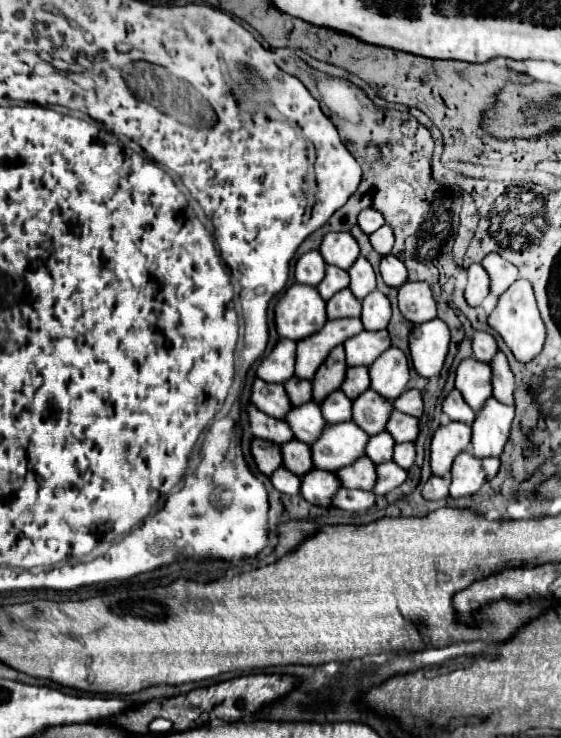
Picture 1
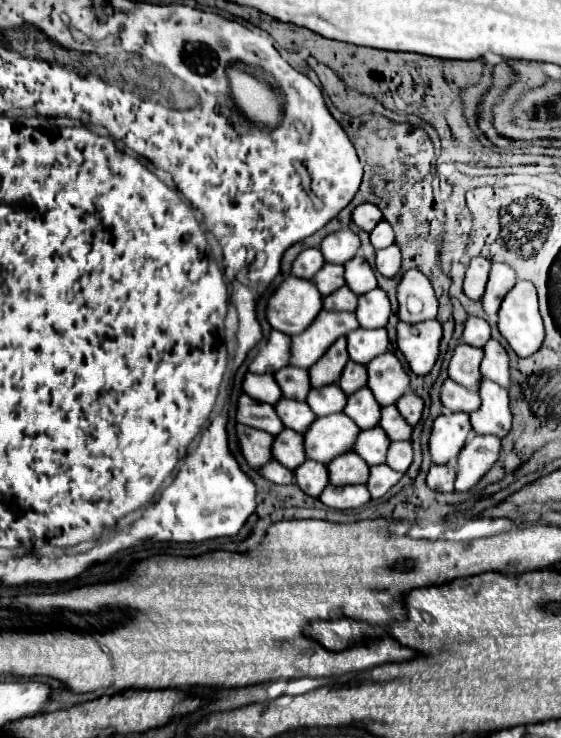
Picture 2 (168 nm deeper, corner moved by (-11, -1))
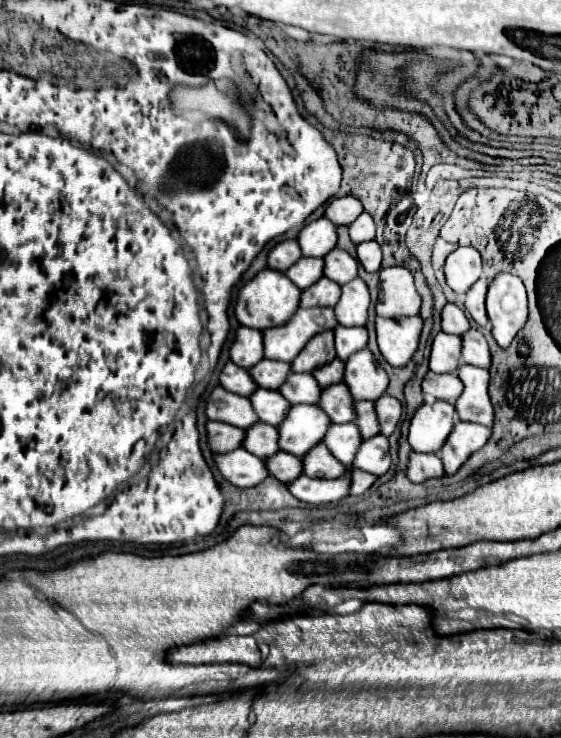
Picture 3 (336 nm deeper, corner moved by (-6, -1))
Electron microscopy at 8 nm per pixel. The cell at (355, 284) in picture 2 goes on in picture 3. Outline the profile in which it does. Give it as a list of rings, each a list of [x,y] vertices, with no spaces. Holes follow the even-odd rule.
[[[341,248],[331,250],[331,254],[325,254],[323,262],[325,262],[323,276],[327,276],[329,280],[333,280],[337,284],[345,284],[345,282],[349,282],[349,280],[353,280],[357,276],[357,262],[355,262],[355,258],[351,258]]]

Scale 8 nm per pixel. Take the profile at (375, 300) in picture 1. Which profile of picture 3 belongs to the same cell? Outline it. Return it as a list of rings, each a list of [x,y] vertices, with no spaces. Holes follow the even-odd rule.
[[[361,278],[341,286],[341,298],[333,306],[335,318],[341,326],[365,326],[369,308],[369,290]]]

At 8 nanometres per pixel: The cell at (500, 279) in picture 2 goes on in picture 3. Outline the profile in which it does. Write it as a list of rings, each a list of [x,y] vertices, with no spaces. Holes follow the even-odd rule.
[[[477,280],[477,282],[467,290],[467,296],[465,296],[465,310],[467,310],[467,312],[473,316],[473,320],[475,320],[479,326],[483,326],[483,328],[489,324],[489,318],[487,318],[487,312],[485,312],[487,286],[489,286],[487,280]]]

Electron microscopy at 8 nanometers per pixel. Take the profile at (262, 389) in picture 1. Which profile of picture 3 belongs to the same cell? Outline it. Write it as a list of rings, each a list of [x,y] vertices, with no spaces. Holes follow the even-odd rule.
[[[227,362],[219,374],[219,384],[239,396],[251,396],[253,390],[257,390],[257,384],[251,380],[247,370],[235,366],[233,362]]]

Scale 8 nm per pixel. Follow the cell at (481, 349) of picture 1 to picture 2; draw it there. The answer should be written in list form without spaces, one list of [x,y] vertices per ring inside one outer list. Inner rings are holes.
[[[470,316],[464,328],[464,344],[474,346],[474,348],[482,348],[484,342],[488,342],[490,338],[490,326],[486,320]]]

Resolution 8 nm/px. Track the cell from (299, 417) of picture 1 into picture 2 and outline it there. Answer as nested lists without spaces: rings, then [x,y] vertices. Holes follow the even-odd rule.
[[[282,398],[274,408],[280,414],[280,420],[284,422],[284,426],[290,430],[296,430],[300,434],[304,434],[304,430],[308,430],[308,426],[316,420],[316,414],[312,414],[312,410],[308,410],[306,402]]]

